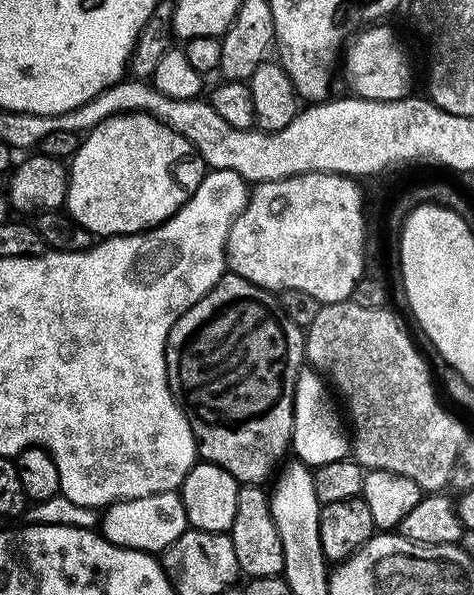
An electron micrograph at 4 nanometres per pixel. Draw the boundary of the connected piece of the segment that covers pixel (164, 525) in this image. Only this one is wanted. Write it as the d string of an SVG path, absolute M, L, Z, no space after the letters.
M177 492L148 495L144 499L116 501L101 514L100 532L106 540L126 549L141 549L151 555L161 554L187 529L184 503Z

